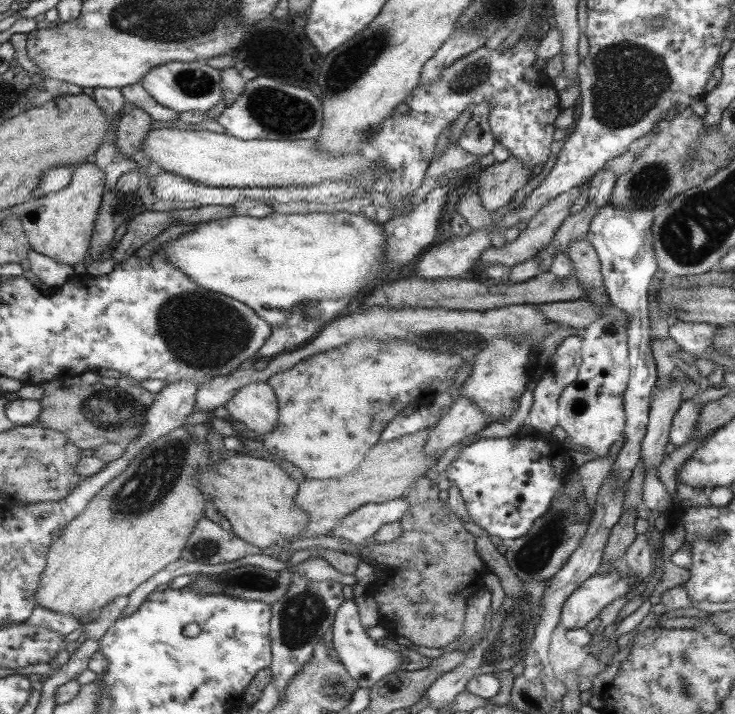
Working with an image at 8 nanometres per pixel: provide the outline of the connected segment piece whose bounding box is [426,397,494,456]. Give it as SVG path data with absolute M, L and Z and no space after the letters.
M459 397L430 429L426 453L430 456L441 456L450 446L460 443L470 434L481 432L491 422L494 422L494 418L482 412L482 408L474 404L474 400Z

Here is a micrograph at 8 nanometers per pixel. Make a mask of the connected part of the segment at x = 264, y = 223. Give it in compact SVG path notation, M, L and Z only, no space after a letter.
M348 212L342 213L326 213L326 214L282 214L275 213L266 216L265 218L253 218L250 216L230 216L223 220L210 220L209 222L198 223L194 231L186 232L170 240L170 242L164 242L160 244L154 255L161 257L164 261L169 261L170 265L176 265L178 270L181 270L185 276L188 276L197 282L202 284L202 288L210 288L212 292L225 293L226 296L233 297L234 300L242 301L244 304L249 305L254 309L254 312L258 313L262 319L268 322L269 326L273 330L277 326L286 324L290 318L290 311L294 307L300 305L300 303L309 302L309 300L328 300L328 299L342 299L342 297L348 296L350 292L354 292L356 288L364 286L364 284L372 284L374 282L374 276L380 276L380 258L382 258L382 252L385 252L388 248L388 234L384 230L384 225L378 225L376 221L372 221L370 218L361 216L361 214L354 214Z

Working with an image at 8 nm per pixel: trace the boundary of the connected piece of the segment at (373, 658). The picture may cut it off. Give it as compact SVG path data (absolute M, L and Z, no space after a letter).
M354 598L345 599L336 612L333 624L333 648L345 665L345 670L349 673L349 676L358 681L359 686L364 689L370 689L387 674L400 670L400 663L404 661L400 652L385 645L378 645L366 633L365 628L360 624L358 606L354 602Z

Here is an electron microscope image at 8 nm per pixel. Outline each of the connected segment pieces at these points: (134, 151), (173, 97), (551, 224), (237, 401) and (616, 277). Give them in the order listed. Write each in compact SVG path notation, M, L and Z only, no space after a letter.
M126 102L123 106L124 115L117 122L116 145L122 155L128 159L138 159L142 150L142 141L150 132L152 117L142 108Z
M174 61L154 67L154 70L150 70L149 74L146 74L145 78L142 79L141 84L158 104L183 113L210 110L212 106L216 106L218 100L222 98L220 77L222 77L220 70L214 70L202 61Z
M577 187L572 191L562 193L557 197L557 199L550 199L549 203L547 203L541 211L528 220L529 226L526 226L526 230L520 232L520 235L516 238L516 241L505 244L505 246L502 246L501 248L486 248L481 260L483 264L502 264L506 267L512 268L522 262L526 262L528 259L536 257L542 249L552 243L552 240L554 240L557 235L557 231L563 226L565 220L572 215L570 208L574 206L574 203L578 197L580 197L580 189L580 187Z
M256 381L238 389L221 412L244 422L250 430L264 436L278 426L281 418L279 404L273 387L266 381Z
M604 206L599 208L597 216L591 221L587 237L589 242L597 249L601 260L601 274L605 278L605 287L608 289L609 299L616 308L628 314L628 346L633 372L630 375L629 390L626 391L626 434L623 447L619 451L612 466L615 478L619 484L629 482L634 467L638 465L641 456L641 442L647 433L649 424L649 410L653 390L657 386L657 361L654 360L651 344L653 334L648 317L648 309L653 306L649 300L648 288L656 271L657 264L653 221L656 219L658 209L639 209L635 212L625 212L621 209Z

